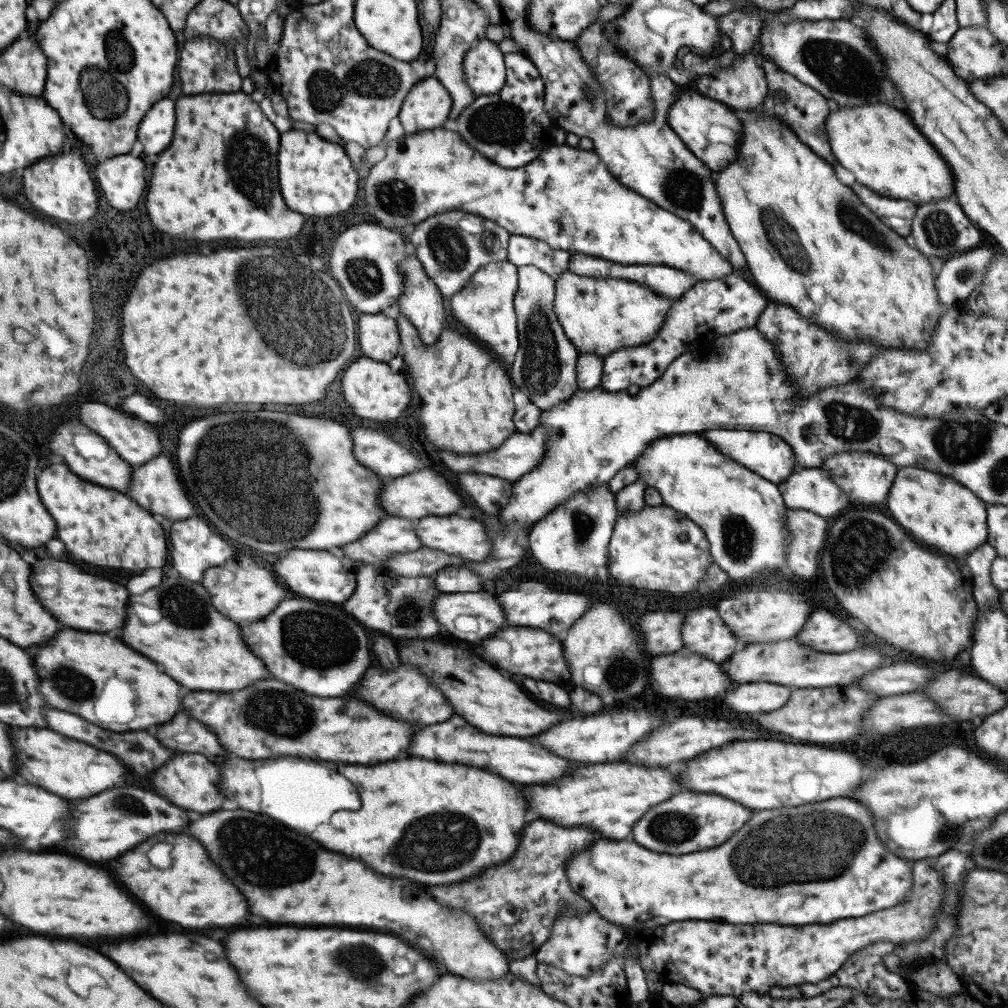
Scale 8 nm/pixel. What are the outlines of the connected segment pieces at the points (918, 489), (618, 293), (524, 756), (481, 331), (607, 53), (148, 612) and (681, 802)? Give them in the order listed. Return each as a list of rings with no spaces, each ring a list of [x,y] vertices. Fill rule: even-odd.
[[[914,466],[899,468],[885,498],[885,506],[891,518],[915,540],[959,561],[986,542],[986,503],[948,476]]]
[[[566,270],[554,280],[553,310],[567,340],[571,342],[577,353],[597,354],[597,357],[607,357],[623,347],[635,347],[648,343],[664,322],[666,310],[674,301],[673,298],[665,298],[655,294],[642,284],[615,278],[593,278],[589,276],[577,276]]]
[[[451,716],[449,720],[441,724],[431,724],[417,728],[417,732],[411,738],[411,744],[407,748],[407,756],[413,758],[427,758],[427,760],[443,760],[443,762],[459,762],[469,764],[475,768],[483,768],[487,772],[495,772],[501,778],[533,784],[533,782],[549,782],[553,778],[563,776],[565,770],[571,770],[573,764],[567,760],[561,760],[547,750],[539,748],[537,744],[531,744],[521,738],[509,738],[509,736],[489,736],[479,732],[477,728],[469,726],[459,716]]]
[[[509,261],[493,262],[479,267],[459,292],[451,295],[449,310],[451,316],[467,328],[467,332],[493,350],[503,362],[511,364],[513,354],[519,349],[516,314],[513,299],[516,291],[516,266]]]
[[[599,23],[585,27],[575,38],[576,49],[584,63],[592,70],[594,79],[601,85],[605,97],[605,118],[612,126],[630,126],[652,119],[652,93],[648,76],[632,60],[624,56],[602,33]]]
[[[163,578],[161,584],[139,596],[133,608],[125,606],[121,640],[189,690],[231,692],[259,678],[269,678],[265,666],[239,638],[239,632],[235,622],[213,610],[207,592],[199,584],[183,578]],[[139,604],[143,604],[143,620],[137,616],[141,610]]]
[[[675,792],[667,800],[644,812],[633,827],[633,840],[651,852],[662,854],[686,854],[717,847],[726,842],[752,815],[753,810],[717,794]],[[681,818],[681,826],[679,826]]]

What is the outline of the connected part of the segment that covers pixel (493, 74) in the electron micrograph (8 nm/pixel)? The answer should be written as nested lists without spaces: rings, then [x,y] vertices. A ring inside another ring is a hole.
[[[487,38],[476,41],[464,54],[462,69],[475,96],[493,94],[505,82],[503,53],[496,42]]]

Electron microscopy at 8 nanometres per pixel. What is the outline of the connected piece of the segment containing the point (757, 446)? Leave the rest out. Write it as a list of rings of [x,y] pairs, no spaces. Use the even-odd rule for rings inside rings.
[[[721,428],[719,430],[704,429],[698,432],[698,435],[713,444],[721,454],[728,456],[733,462],[741,464],[747,470],[762,476],[772,484],[777,485],[783,482],[792,472],[798,469],[798,464],[794,459],[791,447],[776,434],[757,432],[755,430],[742,431],[738,428],[733,430]]]

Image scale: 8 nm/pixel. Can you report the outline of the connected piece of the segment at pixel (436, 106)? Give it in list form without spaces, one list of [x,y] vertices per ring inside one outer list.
[[[434,76],[422,77],[403,97],[398,119],[405,133],[439,128],[448,118],[450,94]]]

